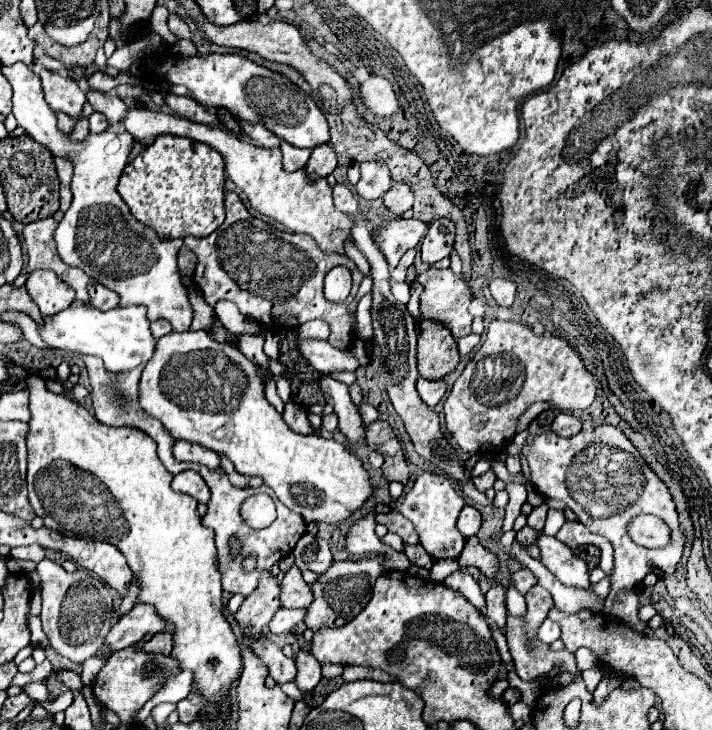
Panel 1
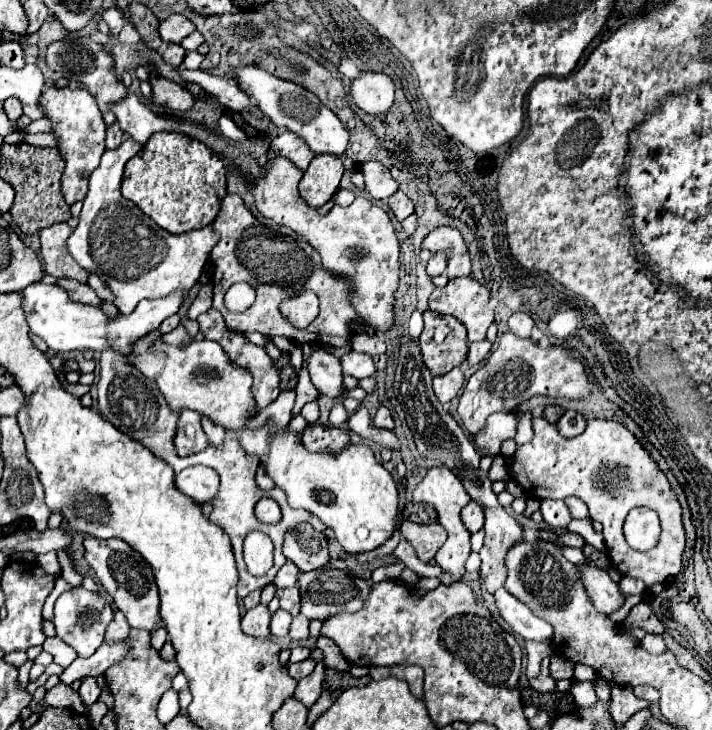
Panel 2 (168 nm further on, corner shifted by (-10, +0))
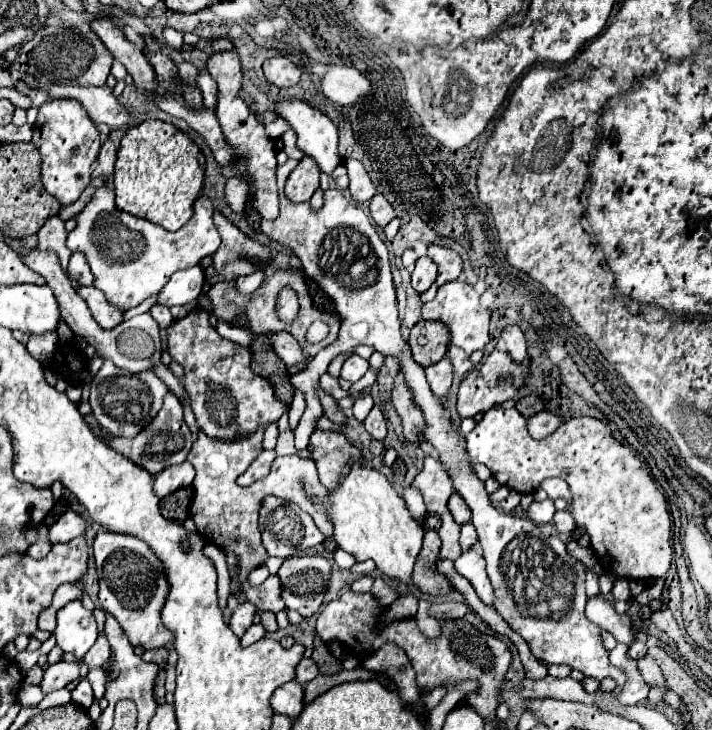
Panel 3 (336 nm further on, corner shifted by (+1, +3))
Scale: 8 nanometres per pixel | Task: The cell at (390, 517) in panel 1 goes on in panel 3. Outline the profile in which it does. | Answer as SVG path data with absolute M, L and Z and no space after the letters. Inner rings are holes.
M428 529L424 535L424 545L422 551L416 559L414 565L414 573L412 573L412 581L420 587L422 593L430 593L430 595L444 595L452 589L452 585L448 583L448 579L444 575L440 575L434 567L436 559L438 559L438 549L440 549L440 537L436 531Z

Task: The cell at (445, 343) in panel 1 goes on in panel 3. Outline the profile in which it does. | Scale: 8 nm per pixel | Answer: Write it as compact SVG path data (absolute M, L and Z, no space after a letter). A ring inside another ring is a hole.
M418 321L410 331L410 349L418 365L430 367L438 363L450 345L450 331L440 321Z

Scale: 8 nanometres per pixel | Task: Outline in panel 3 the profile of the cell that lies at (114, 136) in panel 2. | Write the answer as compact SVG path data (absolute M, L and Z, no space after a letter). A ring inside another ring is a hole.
M104 139L100 155L98 155L98 167L94 169L92 177L110 177L116 163L116 145L112 139Z

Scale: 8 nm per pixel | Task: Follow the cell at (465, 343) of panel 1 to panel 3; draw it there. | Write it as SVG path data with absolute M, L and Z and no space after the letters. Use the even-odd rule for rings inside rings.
M450 345L450 349L448 349L448 357L450 357L452 365L454 365L454 373L456 373L456 375L466 375L466 373L472 371L472 367L474 367L474 365L470 363L468 355L466 355L462 349L454 347L454 345Z

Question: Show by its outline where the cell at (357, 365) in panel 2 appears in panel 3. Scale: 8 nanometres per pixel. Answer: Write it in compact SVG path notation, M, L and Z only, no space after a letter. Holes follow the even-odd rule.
M350 355L346 361L344 361L344 365L342 365L342 373L340 373L340 377L342 379L348 379L348 381L358 381L366 371L368 371L368 361L366 359L362 359L362 357L358 357L358 355Z

